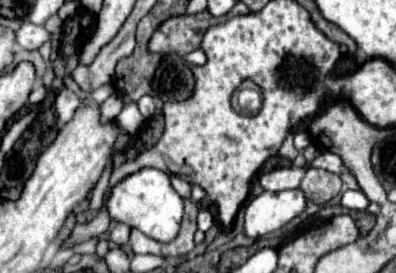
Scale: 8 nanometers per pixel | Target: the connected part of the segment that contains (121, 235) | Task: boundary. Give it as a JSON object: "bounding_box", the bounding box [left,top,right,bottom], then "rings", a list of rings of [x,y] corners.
{"bounding_box":[111,224,131,246],"rings":[[[117,224],[117,226],[111,230],[111,240],[121,246],[121,244],[125,244],[125,242],[129,240],[129,232],[131,232],[131,228],[129,228],[127,224]]]}

